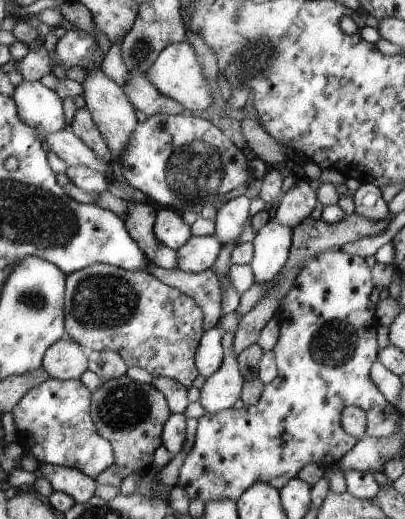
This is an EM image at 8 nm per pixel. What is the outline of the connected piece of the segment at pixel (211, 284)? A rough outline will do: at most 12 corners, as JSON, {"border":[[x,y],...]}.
{"border":[[209,268],[200,273],[151,273],[188,294],[203,312],[203,333],[222,316],[221,285]]}

